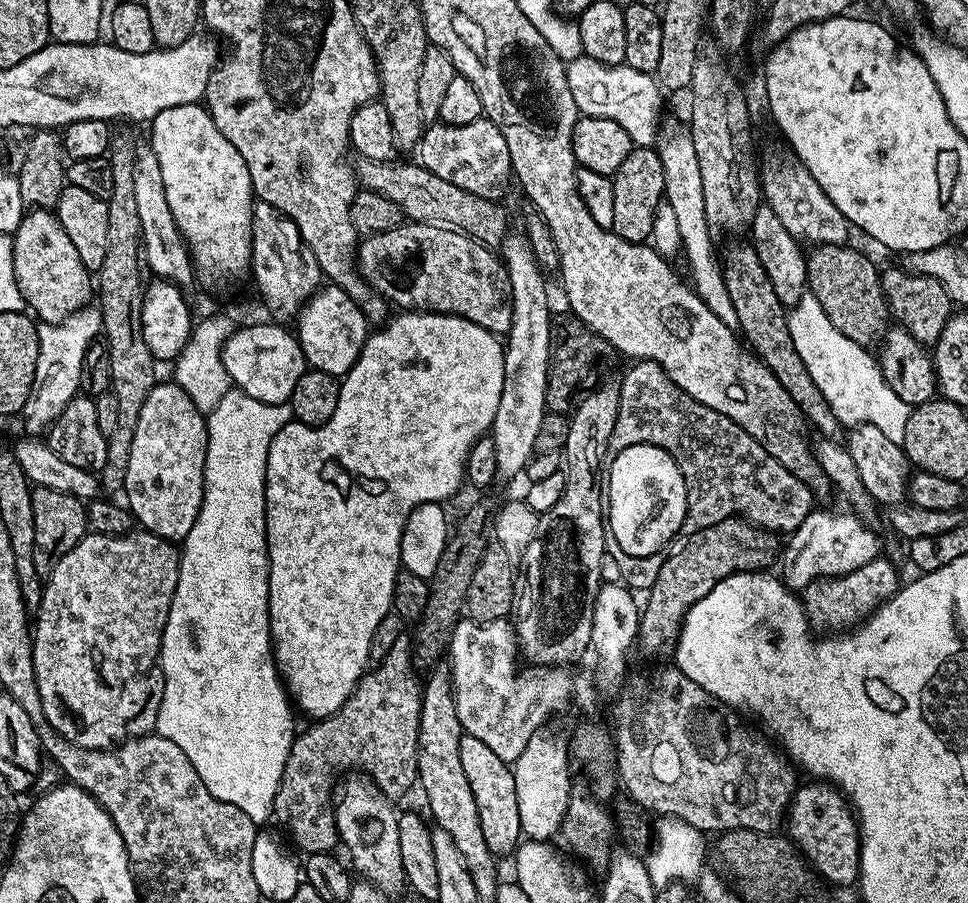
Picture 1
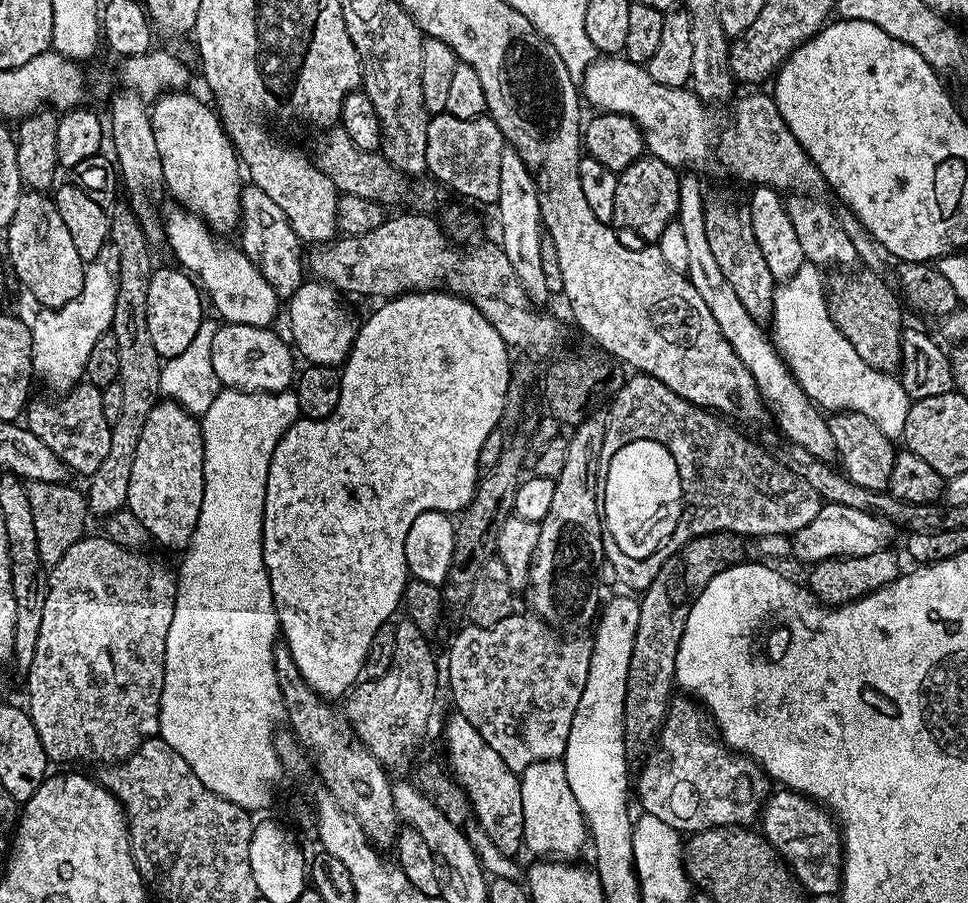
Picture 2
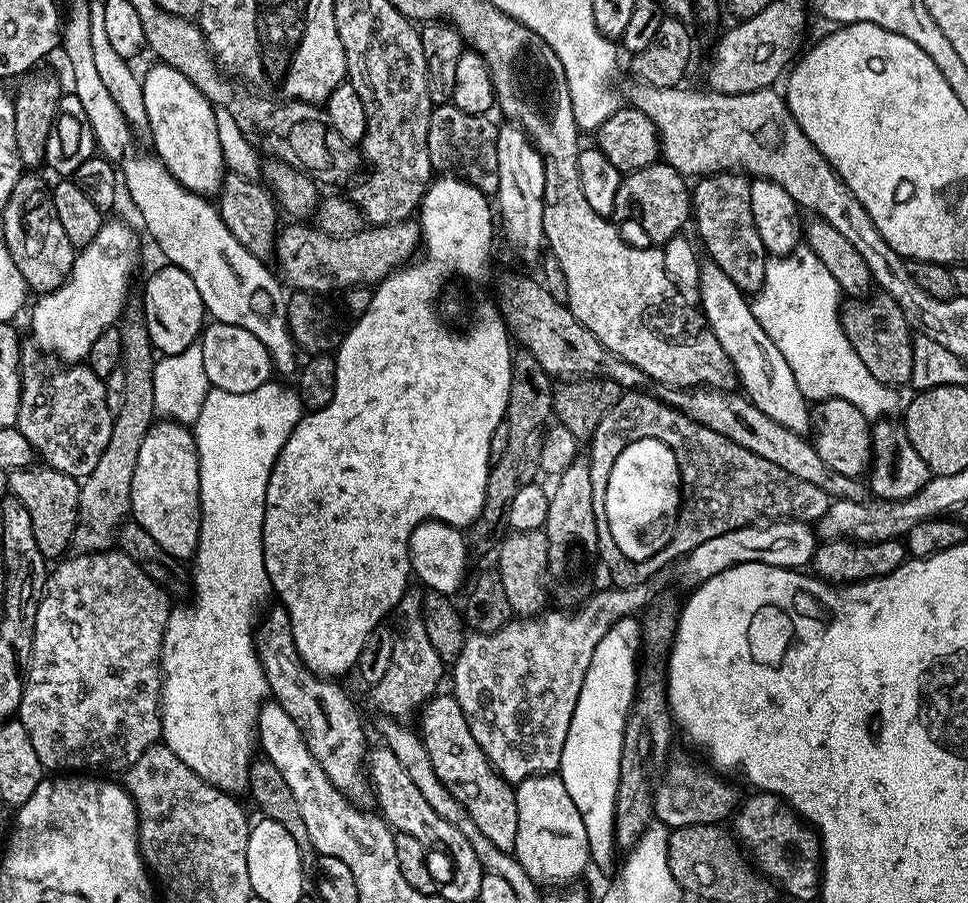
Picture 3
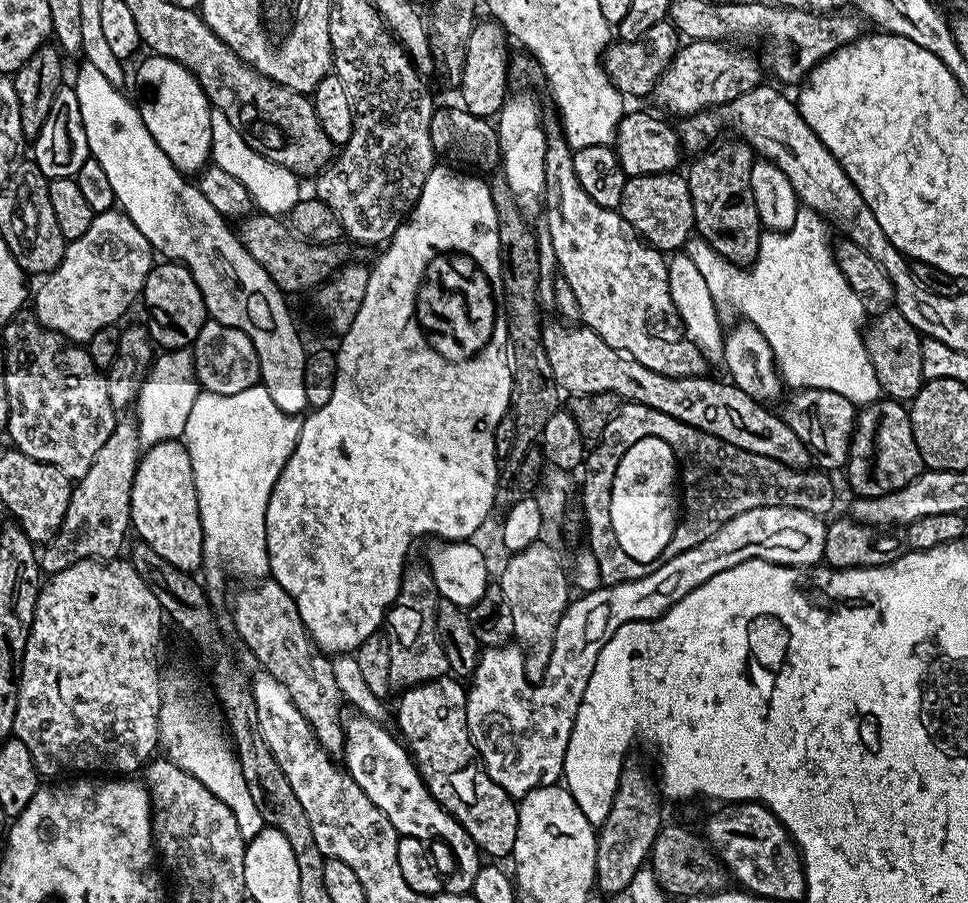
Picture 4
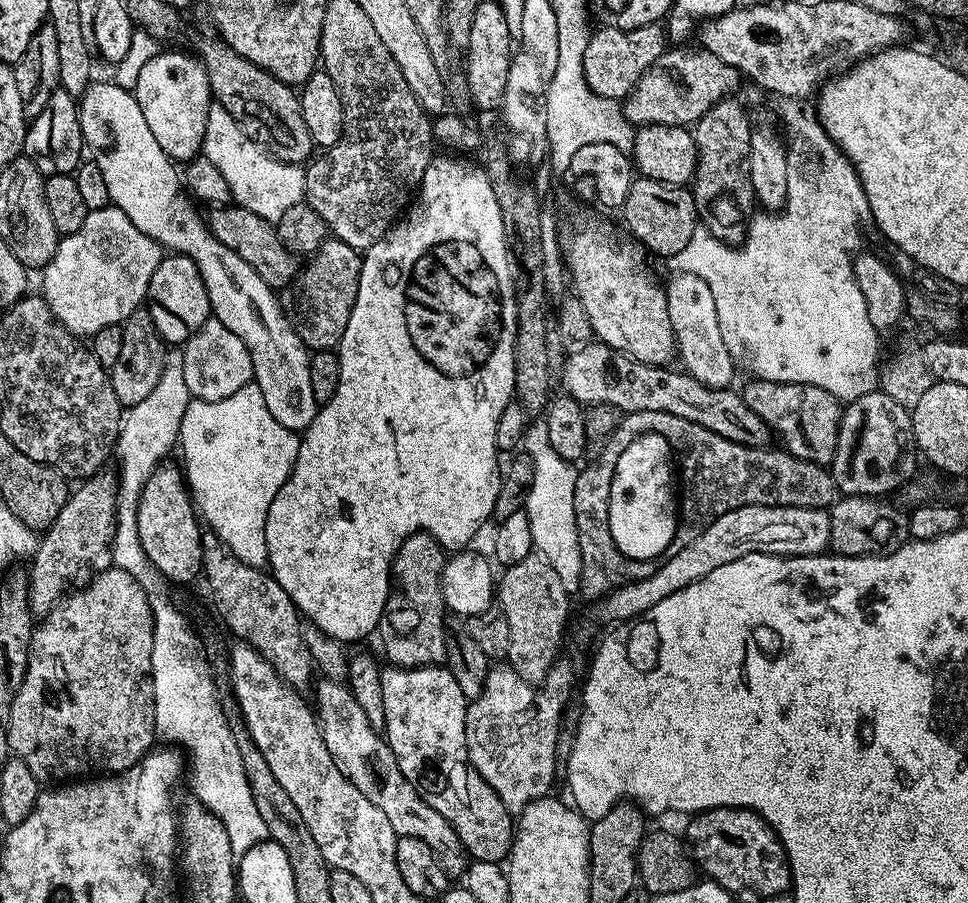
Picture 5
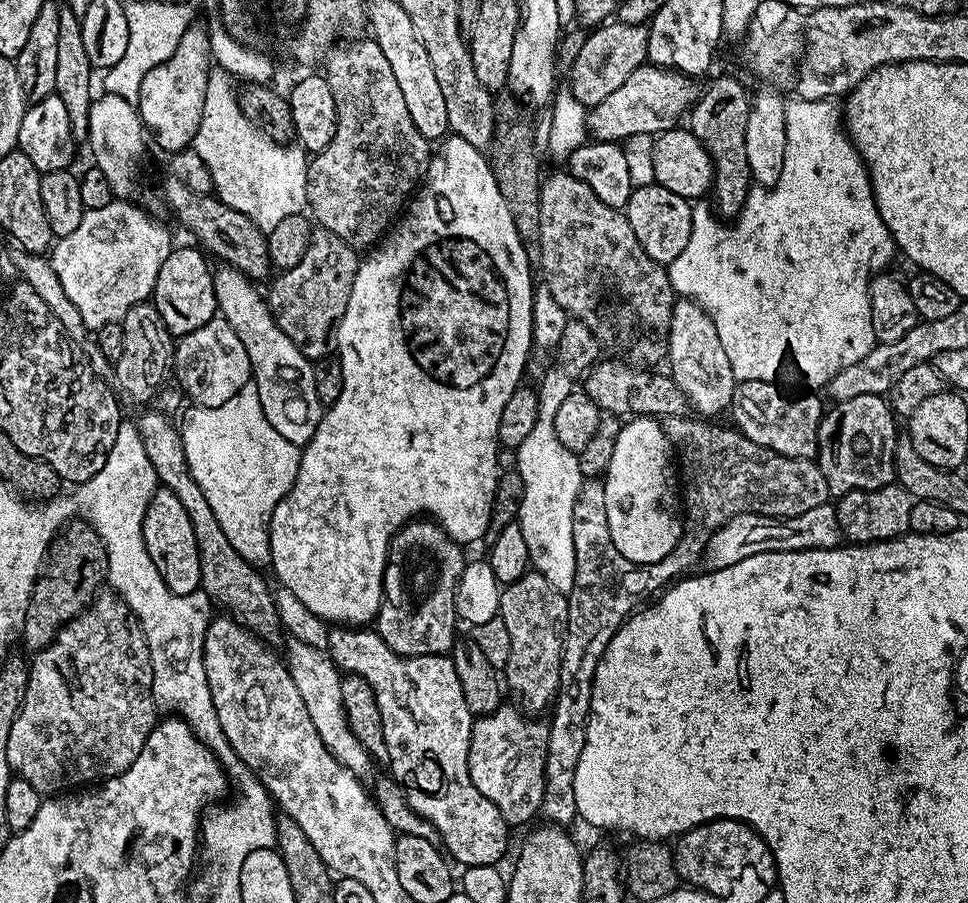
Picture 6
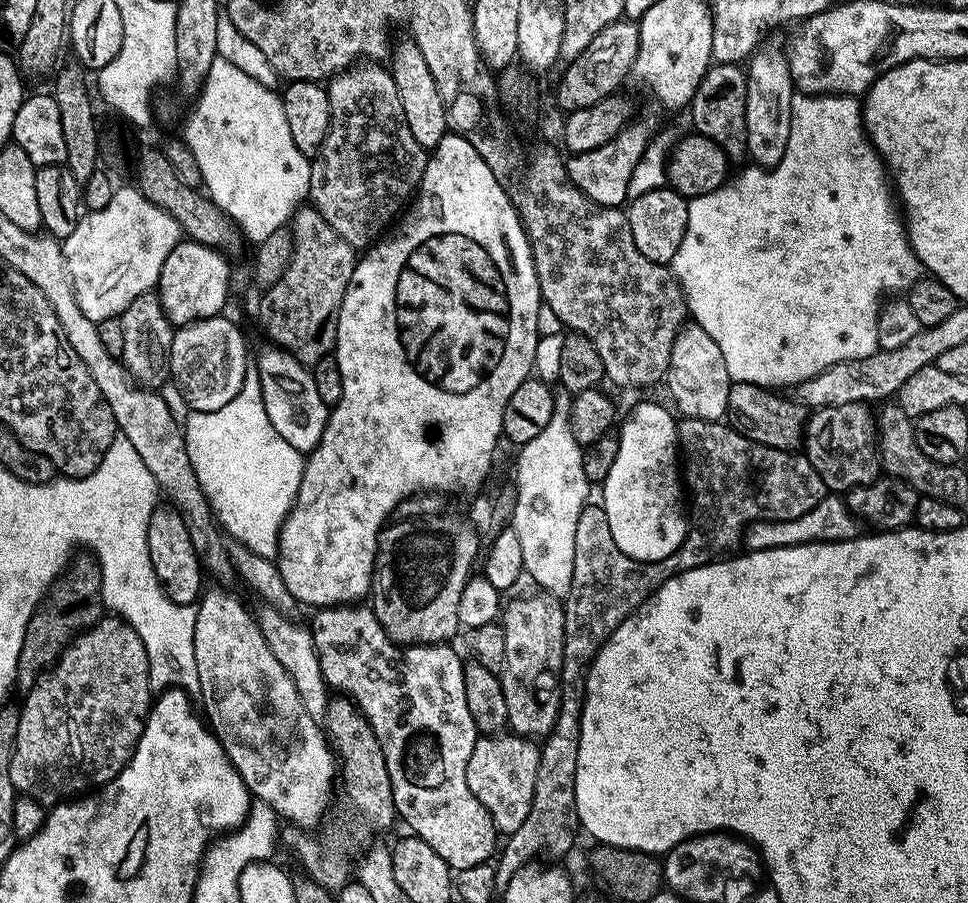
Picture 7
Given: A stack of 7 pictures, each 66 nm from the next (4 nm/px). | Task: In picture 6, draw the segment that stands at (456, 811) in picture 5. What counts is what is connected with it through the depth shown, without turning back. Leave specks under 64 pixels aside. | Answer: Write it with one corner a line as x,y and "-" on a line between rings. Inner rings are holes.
336,626
329,631
328,636
327,651
333,664
341,673
361,676
370,690
374,690
388,751
386,764
392,767
391,779
403,788
409,806
432,825
435,835
440,835
439,843
443,851
453,861
456,859
460,866
473,868
487,864
499,865
508,848
510,826
502,814
498,814
498,806
494,806
490,798
483,796
472,785
468,773
468,751
474,717
466,706
466,698
462,698
462,682
458,682
454,662
447,655
397,656
390,646
386,646
386,642
382,642
380,635
368,626

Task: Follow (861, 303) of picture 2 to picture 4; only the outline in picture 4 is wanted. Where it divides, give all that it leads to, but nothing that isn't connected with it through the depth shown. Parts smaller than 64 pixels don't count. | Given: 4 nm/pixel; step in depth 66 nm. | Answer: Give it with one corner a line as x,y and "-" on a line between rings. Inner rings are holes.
895,310
880,312
871,317
863,329
866,354
870,354
870,362
874,366
874,374
880,383
880,391
887,399
911,402
924,384
922,374
922,339
919,332
902,318

